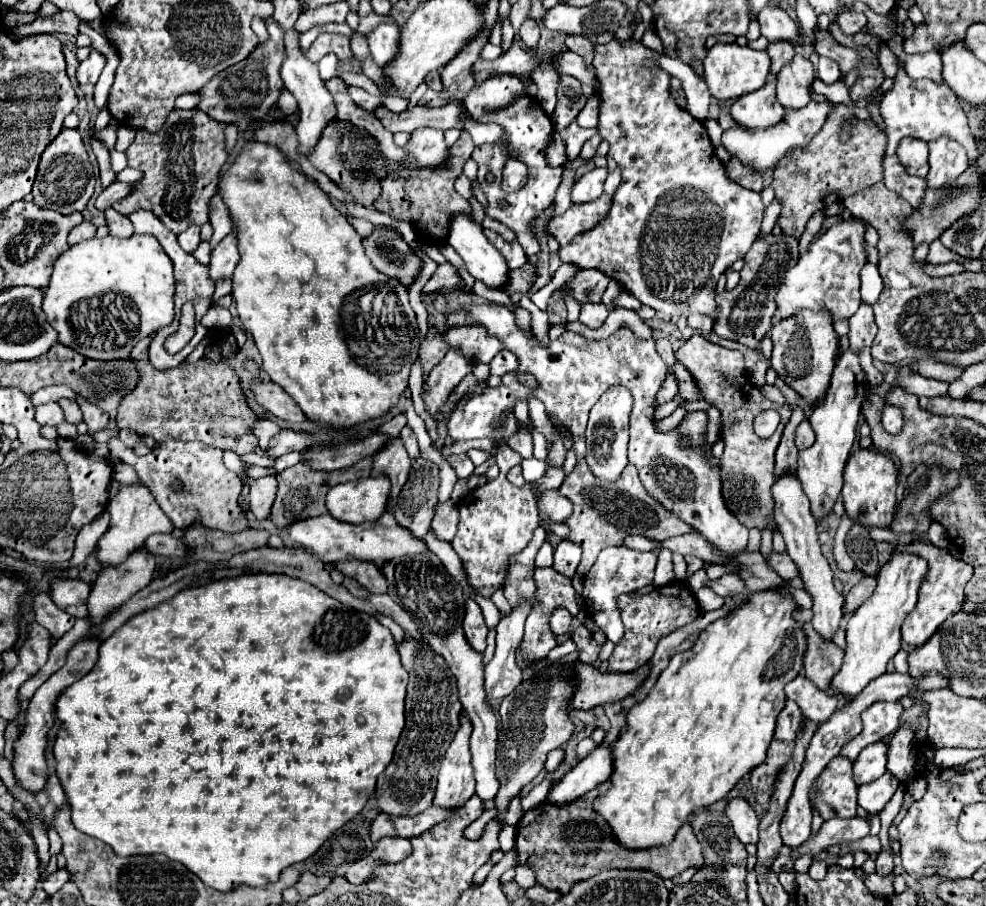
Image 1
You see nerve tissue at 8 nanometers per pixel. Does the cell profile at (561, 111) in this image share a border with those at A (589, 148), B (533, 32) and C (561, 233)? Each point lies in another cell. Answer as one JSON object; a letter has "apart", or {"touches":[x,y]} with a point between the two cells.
{"A":"apart","B":"apart","C":"apart"}

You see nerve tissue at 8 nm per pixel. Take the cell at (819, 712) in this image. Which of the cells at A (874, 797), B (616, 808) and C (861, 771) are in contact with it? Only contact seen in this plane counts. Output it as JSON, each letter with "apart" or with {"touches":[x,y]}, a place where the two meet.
{"A":"apart","B":{"touches":[789,682]},"C":"apart"}

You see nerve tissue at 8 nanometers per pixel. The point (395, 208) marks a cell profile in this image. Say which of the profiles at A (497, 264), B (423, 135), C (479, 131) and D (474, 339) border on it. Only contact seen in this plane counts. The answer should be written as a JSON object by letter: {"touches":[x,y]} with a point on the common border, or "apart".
{"A":{"touches":[450,222]},"B":{"touches":[437,165]},"C":{"touches":[471,137]},"D":"apart"}

